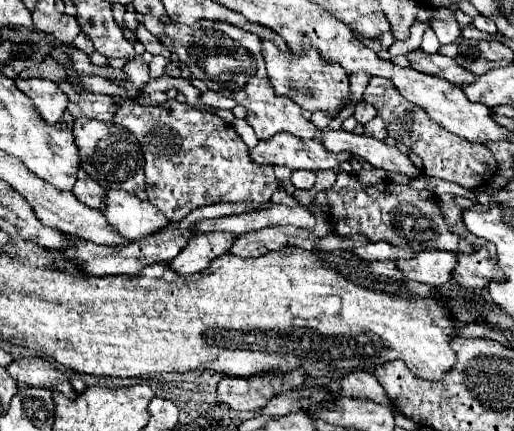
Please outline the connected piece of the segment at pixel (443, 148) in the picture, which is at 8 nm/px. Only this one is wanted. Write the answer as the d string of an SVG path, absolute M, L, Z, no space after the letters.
M371 77L363 93L363 101L371 103L377 109L377 115L385 121L389 135L397 143L409 147L415 155L421 157L425 175L453 181L461 187L481 187L493 177L497 161L485 145L473 145L471 141L465 141L463 137L457 137L441 125L437 125L435 121L431 121L423 109L405 101L391 81L385 81L383 77Z

